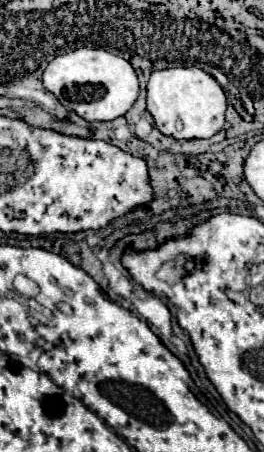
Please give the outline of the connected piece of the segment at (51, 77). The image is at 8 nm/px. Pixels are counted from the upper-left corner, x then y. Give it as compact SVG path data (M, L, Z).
M76 49L52 59L44 71L44 87L58 97L58 101L78 113L86 121L112 121L122 117L136 101L140 87L134 67L120 55L104 49Z

